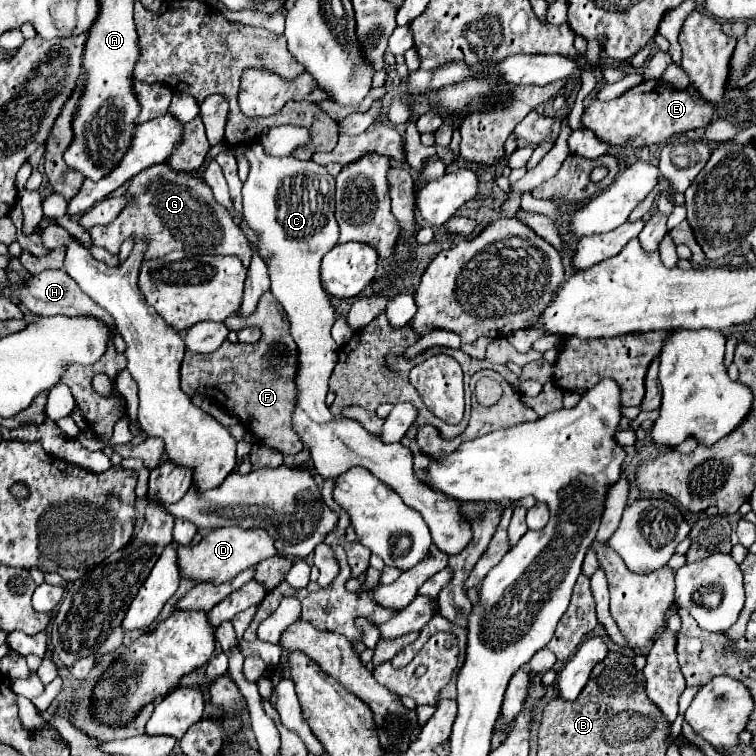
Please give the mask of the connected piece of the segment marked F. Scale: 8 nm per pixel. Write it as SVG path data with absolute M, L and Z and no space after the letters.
M263 293L259 305L251 317L233 315L225 321L229 329L239 329L239 325L255 325L261 329L261 339L253 345L235 345L225 341L217 351L209 355L197 355L187 351L181 365L181 389L193 397L203 393L217 399L221 407L237 415L247 431L257 439L257 443L281 451L283 455L295 455L303 449L299 435L293 431L293 409L297 403L297 361L299 349L289 331L289 319L281 303L271 295Z

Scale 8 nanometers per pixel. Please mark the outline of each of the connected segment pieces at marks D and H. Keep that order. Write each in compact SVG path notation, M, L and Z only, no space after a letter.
M221 527L221 529L211 529L203 535L201 543L193 547L177 547L179 551L179 569L181 575L197 581L229 581L237 573L261 563L267 557L273 557L277 553L273 537L267 533L267 529L261 527L251 527L251 529L241 529L241 527Z
M57 269L57 271L43 271L35 277L31 277L25 283L21 283L21 289L17 291L19 299L25 303L25 307L39 315L39 317L49 317L49 315L57 315L57 313L63 313L63 315L77 315L77 313L93 313L95 317L101 317L101 321L109 321L111 327L115 329L113 325L113 317L109 317L109 313L105 313L105 309L101 309L95 301L89 301L89 297L85 297L85 293L81 293L79 285L63 271L63 269Z

